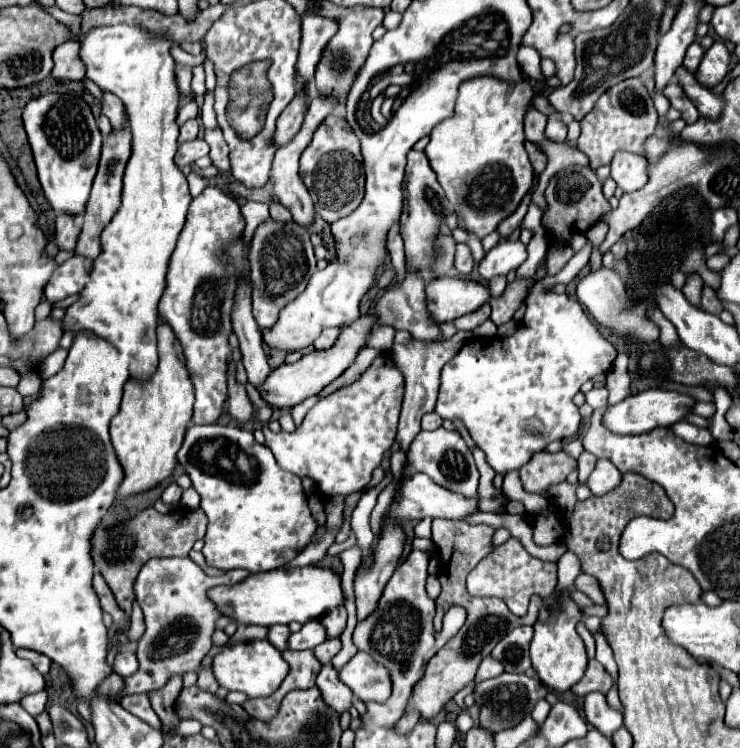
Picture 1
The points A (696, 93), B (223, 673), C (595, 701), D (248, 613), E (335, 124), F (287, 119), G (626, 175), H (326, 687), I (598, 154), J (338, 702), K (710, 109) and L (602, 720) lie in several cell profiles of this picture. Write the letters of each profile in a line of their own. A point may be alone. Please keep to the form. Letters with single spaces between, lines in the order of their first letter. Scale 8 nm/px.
A K
B
C L
D
E
F
G
H J
I

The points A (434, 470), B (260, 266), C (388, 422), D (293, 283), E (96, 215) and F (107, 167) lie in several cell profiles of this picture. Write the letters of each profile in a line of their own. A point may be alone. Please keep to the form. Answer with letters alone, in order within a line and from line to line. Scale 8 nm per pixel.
A
B D
C
E F

